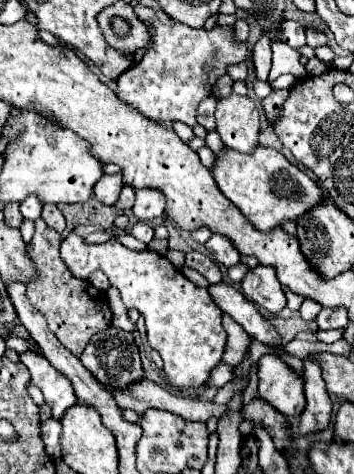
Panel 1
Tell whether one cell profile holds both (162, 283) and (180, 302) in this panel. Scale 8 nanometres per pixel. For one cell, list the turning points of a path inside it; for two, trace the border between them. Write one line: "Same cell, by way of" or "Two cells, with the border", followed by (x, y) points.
Same cell, by way of (175, 289)

